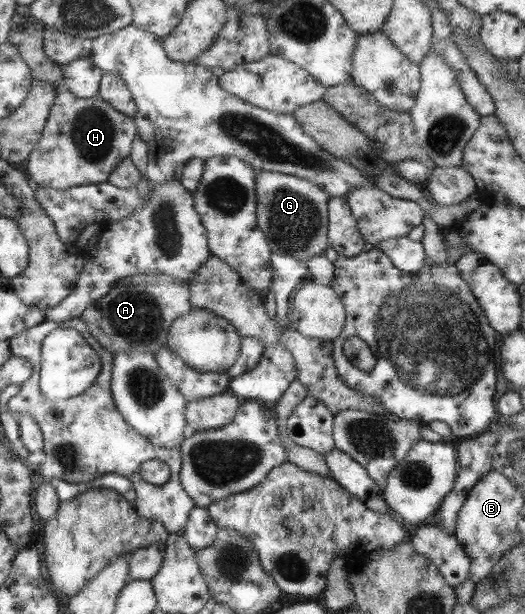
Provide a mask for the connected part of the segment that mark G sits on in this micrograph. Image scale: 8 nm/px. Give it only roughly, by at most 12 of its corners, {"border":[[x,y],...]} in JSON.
{"border":[[255,170],[256,219],[273,253],[307,262],[328,244],[328,197]]}

